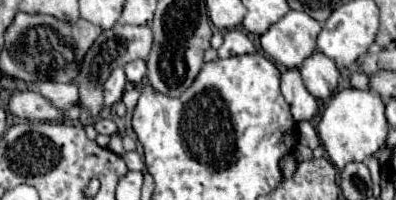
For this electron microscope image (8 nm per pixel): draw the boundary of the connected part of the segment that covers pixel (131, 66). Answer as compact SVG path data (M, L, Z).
M137 59L137 61L131 61L125 65L125 73L127 73L127 81L139 85L147 73L147 65L143 59Z

